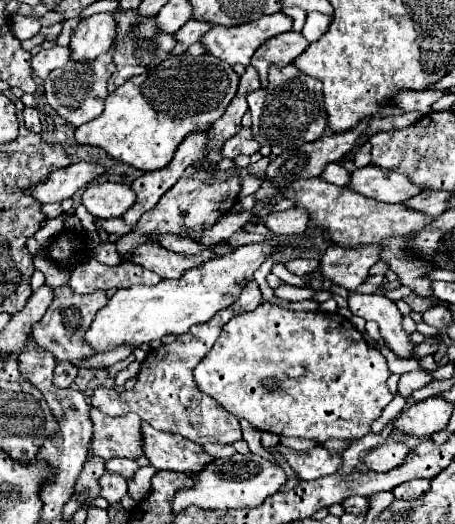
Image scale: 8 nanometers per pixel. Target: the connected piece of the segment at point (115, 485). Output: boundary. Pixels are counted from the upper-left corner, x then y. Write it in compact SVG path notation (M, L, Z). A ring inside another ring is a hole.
M107 473L99 479L101 485L101 497L105 497L111 505L119 503L127 495L127 481L117 473Z

